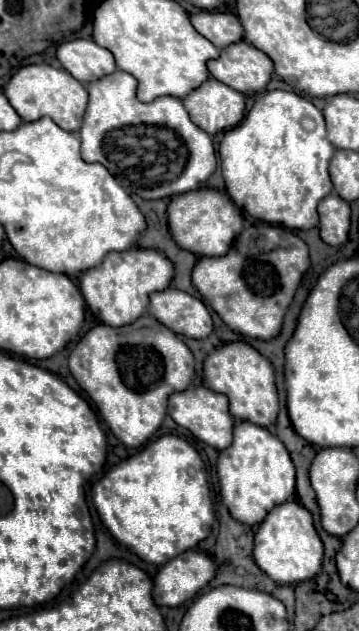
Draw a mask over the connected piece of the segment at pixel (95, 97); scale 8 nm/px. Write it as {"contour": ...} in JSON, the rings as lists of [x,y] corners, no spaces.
{"contour":[[[121,69],[87,85],[89,105],[79,131],[81,155],[109,169],[117,183],[141,199],[163,199],[197,189],[217,167],[209,133],[199,129],[177,97],[143,103],[135,95],[137,79]]]}

